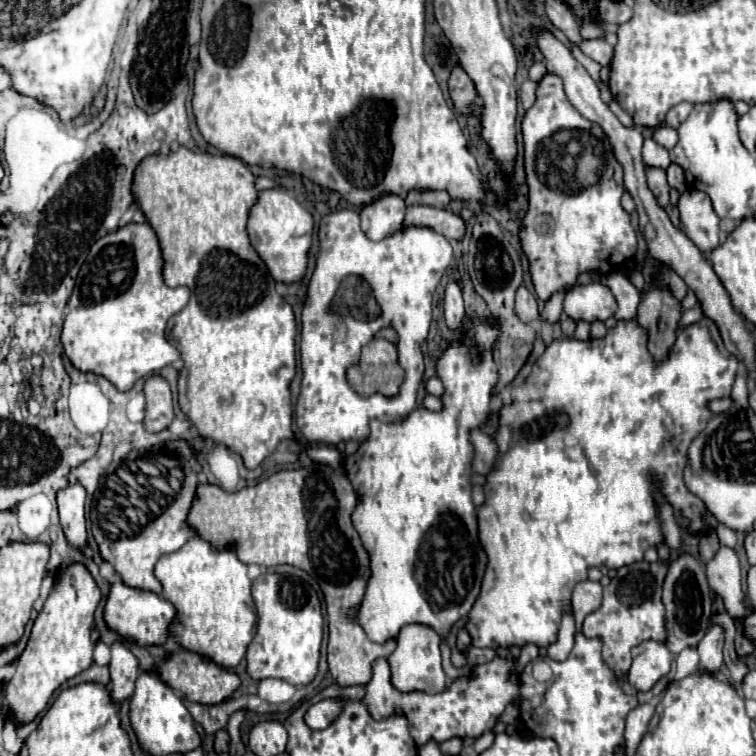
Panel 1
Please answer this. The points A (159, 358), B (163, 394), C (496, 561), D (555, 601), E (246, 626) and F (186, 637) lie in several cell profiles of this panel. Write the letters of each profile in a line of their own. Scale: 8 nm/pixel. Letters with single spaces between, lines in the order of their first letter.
A
B
C D
E F

